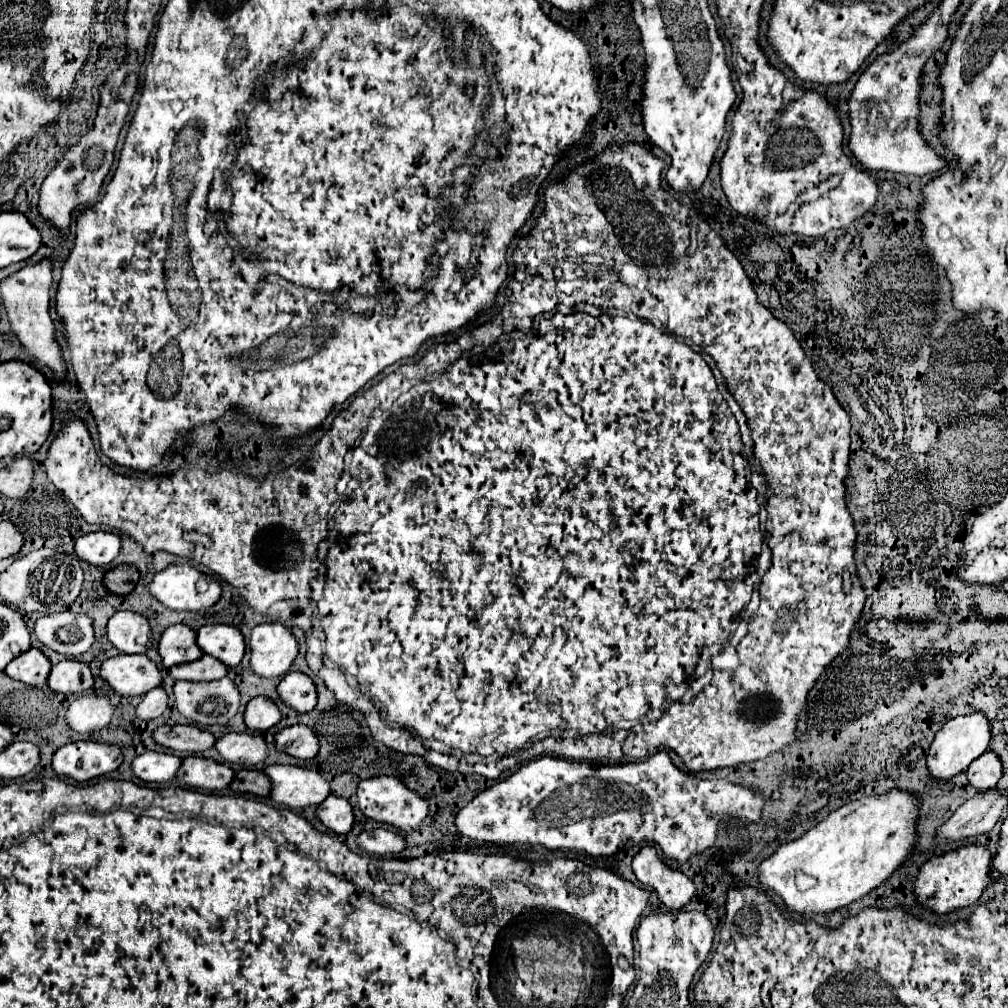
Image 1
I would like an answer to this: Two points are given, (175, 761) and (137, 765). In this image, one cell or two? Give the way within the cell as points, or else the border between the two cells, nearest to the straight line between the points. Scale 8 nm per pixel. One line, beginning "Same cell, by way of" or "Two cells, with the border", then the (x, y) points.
Same cell, by way of (151, 766), (140, 764)

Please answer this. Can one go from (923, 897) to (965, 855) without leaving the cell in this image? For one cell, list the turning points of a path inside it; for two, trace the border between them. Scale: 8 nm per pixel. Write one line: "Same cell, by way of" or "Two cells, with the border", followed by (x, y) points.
Same cell, by way of (935, 876), (953, 859)

